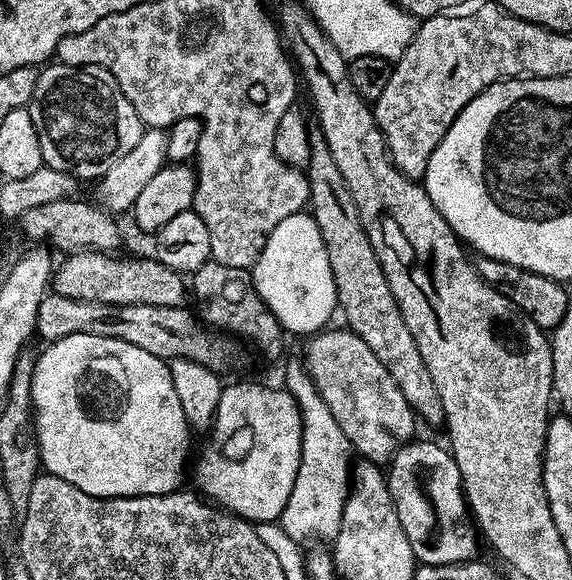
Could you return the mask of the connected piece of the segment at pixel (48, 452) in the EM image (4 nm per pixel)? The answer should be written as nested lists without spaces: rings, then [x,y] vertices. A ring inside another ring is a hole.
[[[69,334],[69,338],[50,341],[47,348],[35,360],[35,369],[31,379],[31,403],[35,422],[35,437],[39,443],[39,458],[42,467],[50,475],[69,482],[69,486],[77,486],[77,490],[85,490],[93,498],[112,500],[113,498],[129,498],[130,496],[160,496],[180,491],[184,487],[183,475],[188,475],[191,456],[191,436],[193,429],[187,423],[185,410],[177,398],[177,390],[173,388],[173,378],[168,361],[149,354],[149,350],[140,350],[130,342],[121,342],[117,338],[101,338],[93,334]]]

